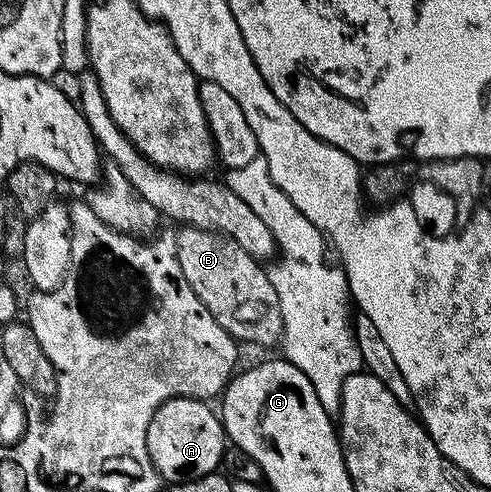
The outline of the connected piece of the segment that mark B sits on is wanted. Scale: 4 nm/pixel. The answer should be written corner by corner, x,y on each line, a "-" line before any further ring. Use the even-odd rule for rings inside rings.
182,225
177,228
176,257
180,261
180,273
184,273
184,281
200,297
204,309
212,313
212,317
225,329
234,340
243,344
255,343
258,347
270,347
279,342
282,337
282,318
280,317
280,301
276,289
272,289
272,281
267,268
259,260
253,259
234,239
218,231
201,231
198,227

